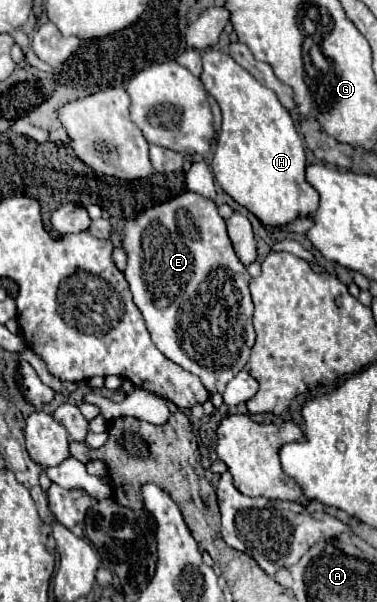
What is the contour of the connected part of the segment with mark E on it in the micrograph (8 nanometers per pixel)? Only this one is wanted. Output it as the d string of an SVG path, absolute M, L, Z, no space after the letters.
M191 191L179 195L179 197L163 203L163 205L155 205L155 207L147 209L145 213L141 213L135 219L125 223L125 229L123 229L123 247L125 247L127 259L129 259L127 269L125 269L125 277L129 281L129 287L131 287L131 293L133 293L133 301L141 309L143 317L145 317L147 329L149 329L151 339L157 345L157 349L165 357L169 357L173 363L177 363L183 369L199 375L209 393L223 393L225 385L247 365L251 347L255 345L255 329L253 329L253 301L251 301L251 295L249 295L249 281L251 281L251 277L249 277L245 265L237 259L237 255L233 251L233 245L231 245L231 241L227 237L227 231L225 231L225 221L217 213L217 205L213 201L197 195L197 193L191 193Z

